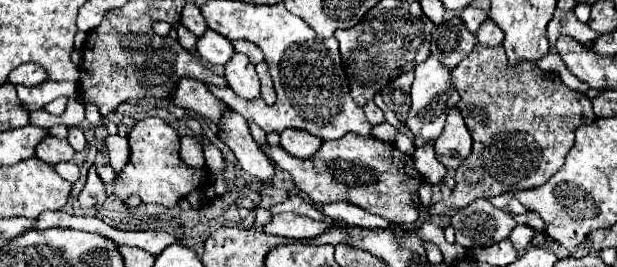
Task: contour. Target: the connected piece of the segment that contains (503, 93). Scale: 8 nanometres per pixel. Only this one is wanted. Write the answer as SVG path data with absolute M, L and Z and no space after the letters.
M476 43L474 51L458 67L452 69L452 79L454 87L458 87L458 93L462 95L458 109L474 139L470 157L464 159L462 167L456 169L456 189L450 197L450 205L454 209L462 209L480 197L490 199L506 191L524 191L546 183L564 165L564 159L574 143L576 127L596 119L592 113L592 103L586 95L568 89L558 73L542 71L532 61L520 61L518 65L510 67L502 45L482 47Z

